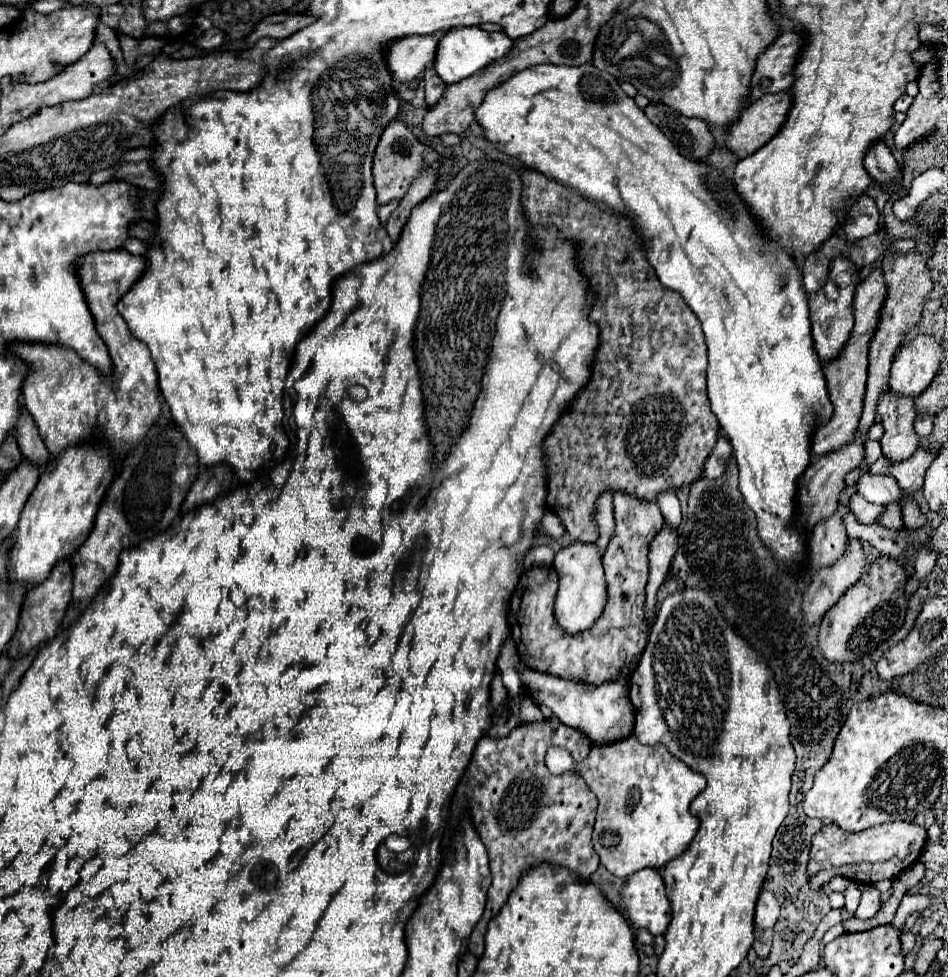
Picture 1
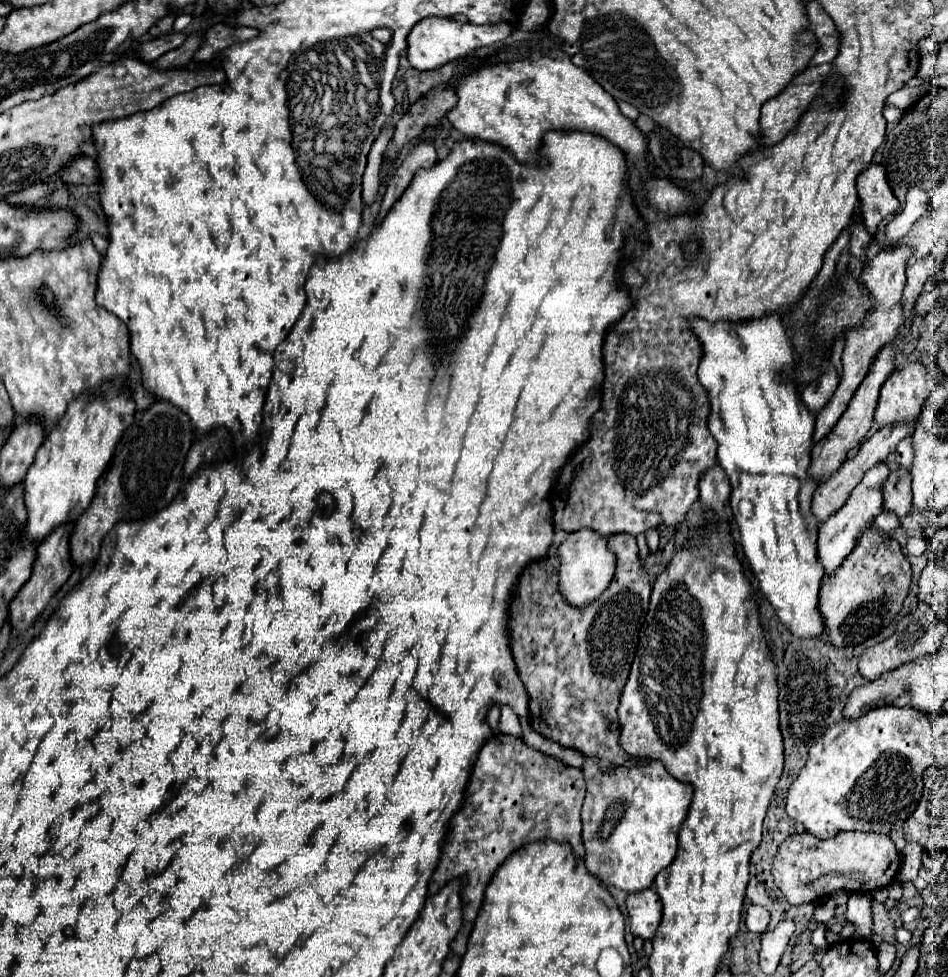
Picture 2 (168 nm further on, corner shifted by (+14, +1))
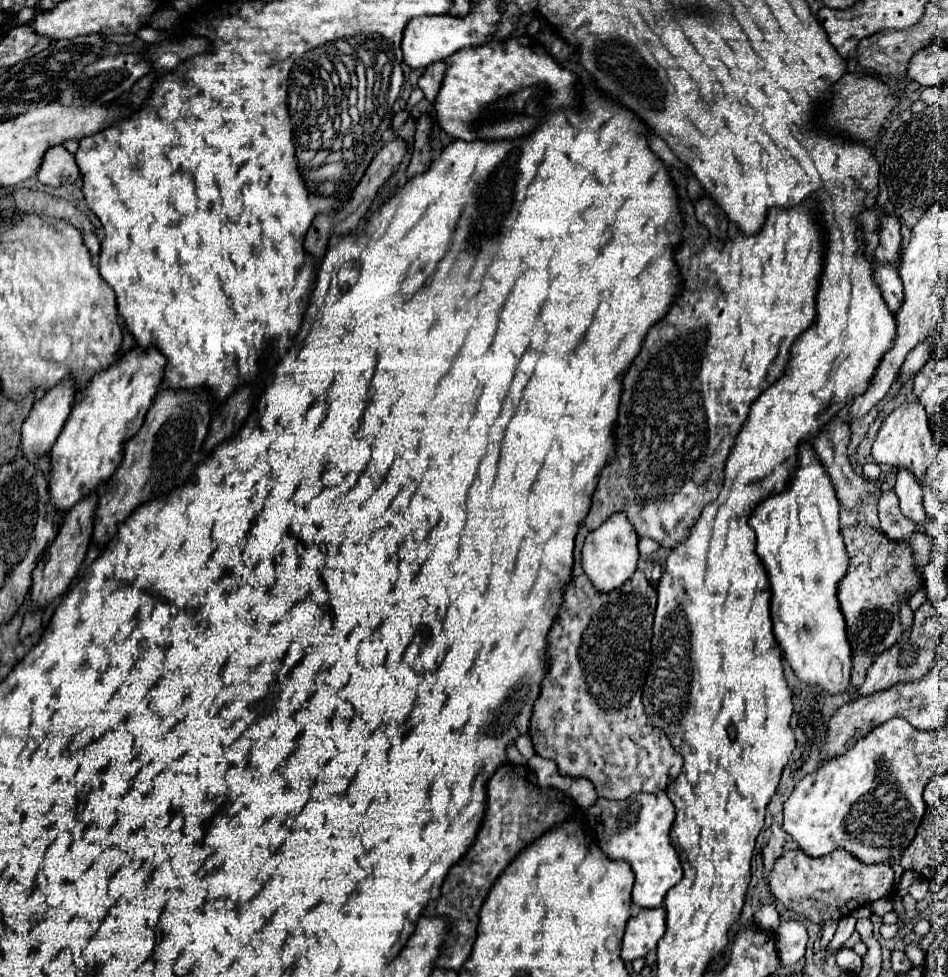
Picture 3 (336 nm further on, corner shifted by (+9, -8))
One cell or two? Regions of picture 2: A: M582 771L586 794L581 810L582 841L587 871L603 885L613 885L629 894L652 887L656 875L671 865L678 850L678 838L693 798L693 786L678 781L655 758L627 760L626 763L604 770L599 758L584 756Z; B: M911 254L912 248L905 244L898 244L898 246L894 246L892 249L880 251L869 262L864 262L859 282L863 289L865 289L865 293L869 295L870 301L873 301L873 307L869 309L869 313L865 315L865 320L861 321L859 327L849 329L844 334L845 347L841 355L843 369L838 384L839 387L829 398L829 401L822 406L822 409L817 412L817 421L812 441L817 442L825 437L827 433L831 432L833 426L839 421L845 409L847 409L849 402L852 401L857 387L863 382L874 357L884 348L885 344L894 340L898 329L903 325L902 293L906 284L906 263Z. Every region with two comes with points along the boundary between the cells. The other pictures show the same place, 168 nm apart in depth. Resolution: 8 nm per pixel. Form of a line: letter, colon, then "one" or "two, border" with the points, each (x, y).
A: one
B: one

